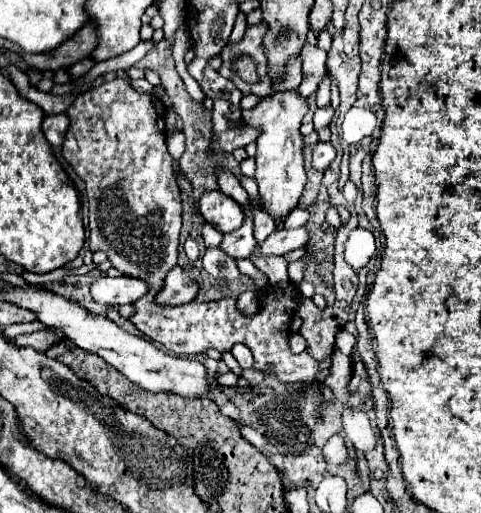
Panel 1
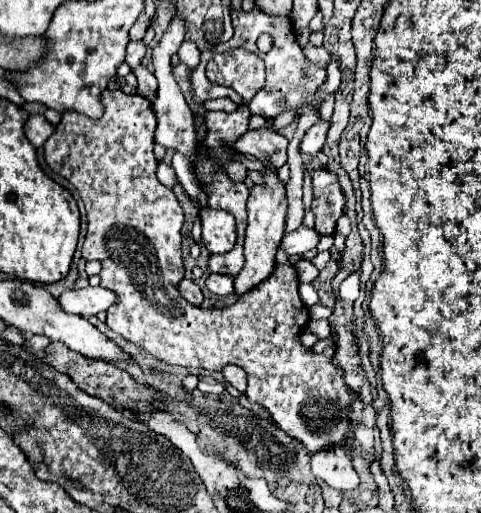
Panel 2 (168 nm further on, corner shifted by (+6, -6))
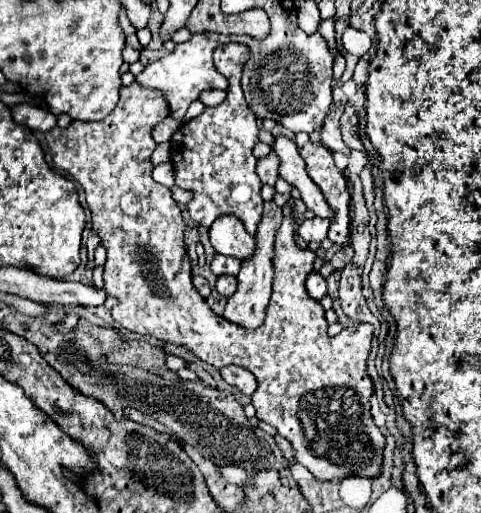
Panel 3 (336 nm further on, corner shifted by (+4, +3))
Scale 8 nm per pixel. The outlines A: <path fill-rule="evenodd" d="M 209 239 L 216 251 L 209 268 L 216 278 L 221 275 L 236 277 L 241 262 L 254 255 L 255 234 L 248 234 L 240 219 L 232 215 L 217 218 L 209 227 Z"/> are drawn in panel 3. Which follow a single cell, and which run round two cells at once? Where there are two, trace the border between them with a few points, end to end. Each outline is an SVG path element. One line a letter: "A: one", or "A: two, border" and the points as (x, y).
A: two, border (216, 254), (221, 253), (234, 256), (241, 261)

